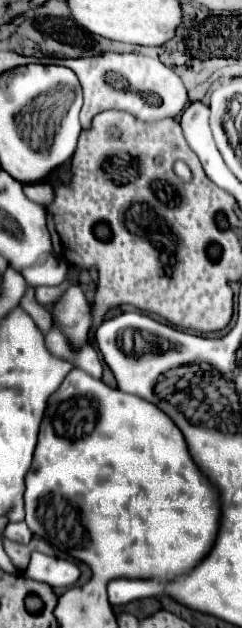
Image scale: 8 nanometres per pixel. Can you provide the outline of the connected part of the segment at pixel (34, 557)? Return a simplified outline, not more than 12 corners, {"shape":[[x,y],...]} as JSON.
{"shape":[[39,551],[23,573],[51,587],[71,587],[79,567]]}

